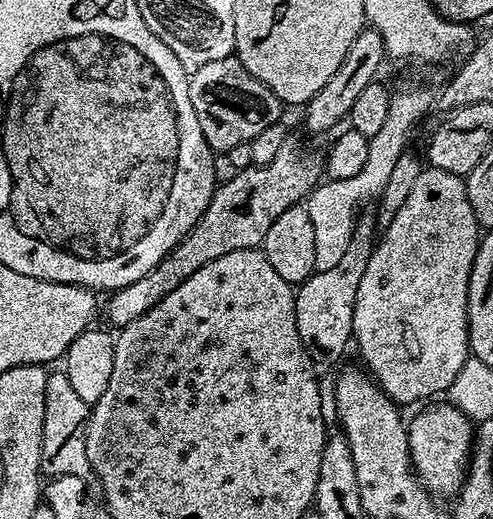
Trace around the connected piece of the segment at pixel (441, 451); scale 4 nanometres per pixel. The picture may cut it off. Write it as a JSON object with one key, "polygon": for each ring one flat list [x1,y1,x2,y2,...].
{"polygon":[[451,401,443,402,433,402,428,405,433,407,418,412,406,423,412,470,416,472,417,479,433,497,444,497,440,495,452,497,463,487,474,442,473,420,463,415]]}

